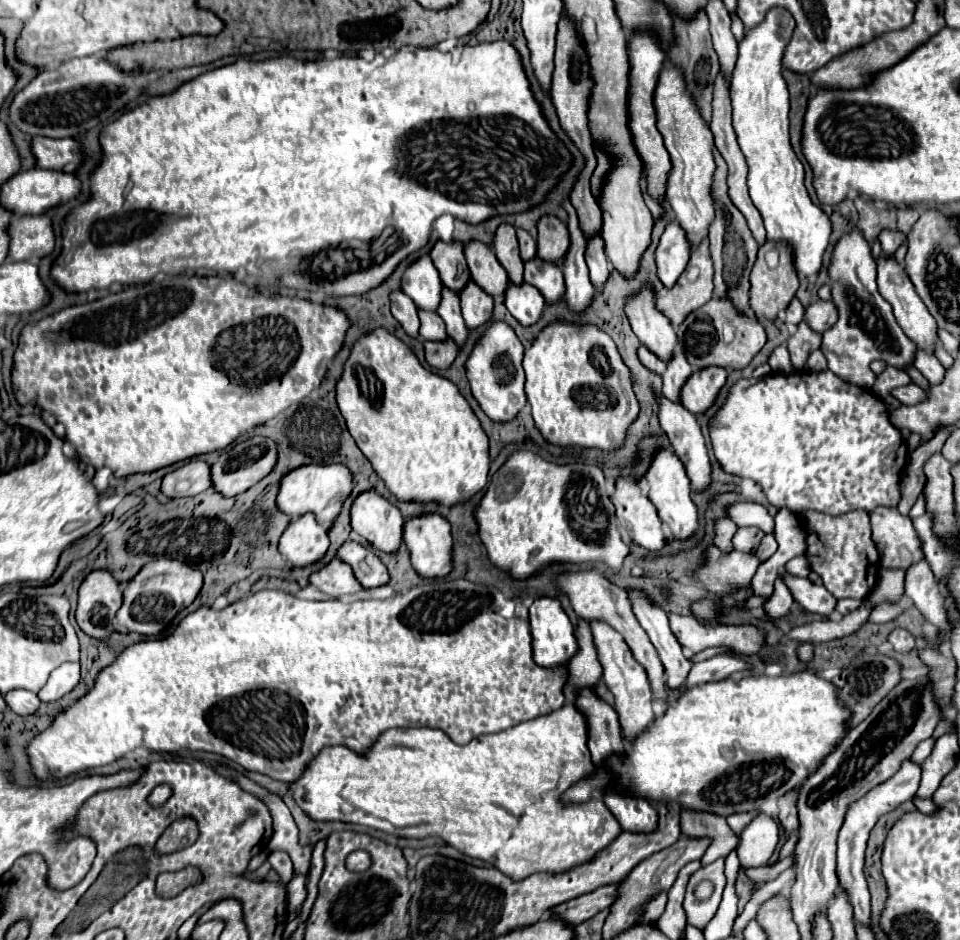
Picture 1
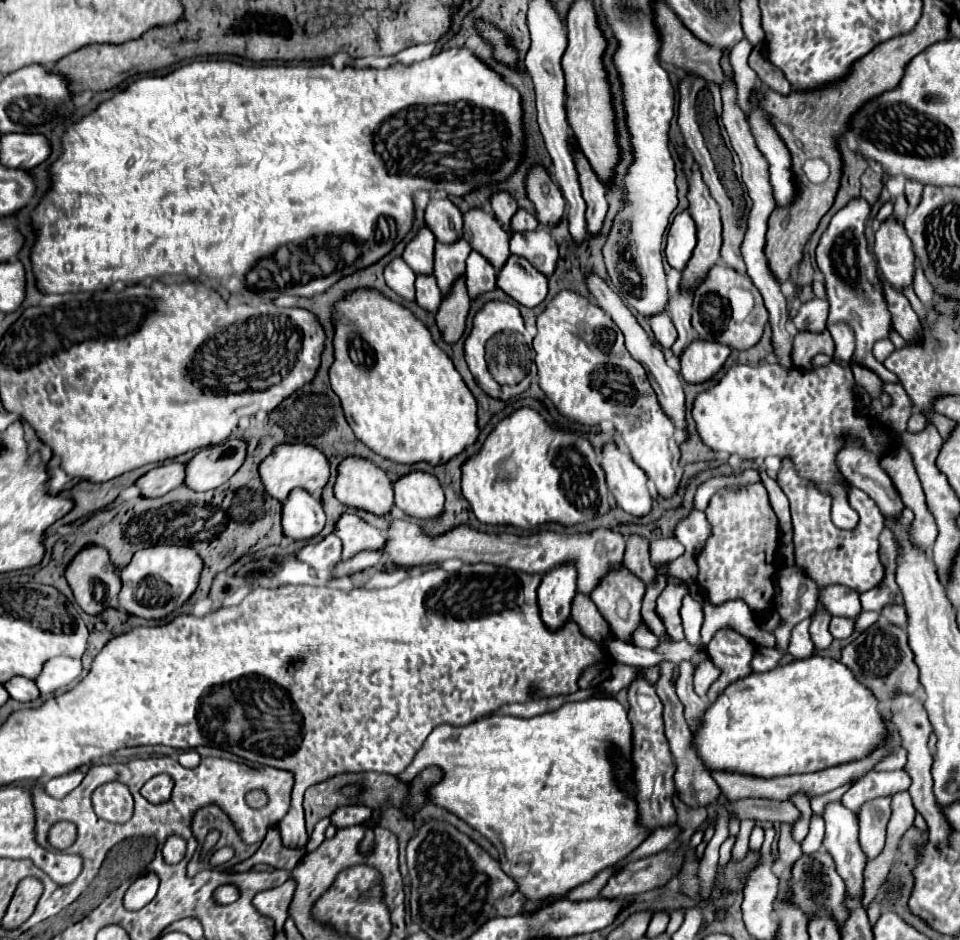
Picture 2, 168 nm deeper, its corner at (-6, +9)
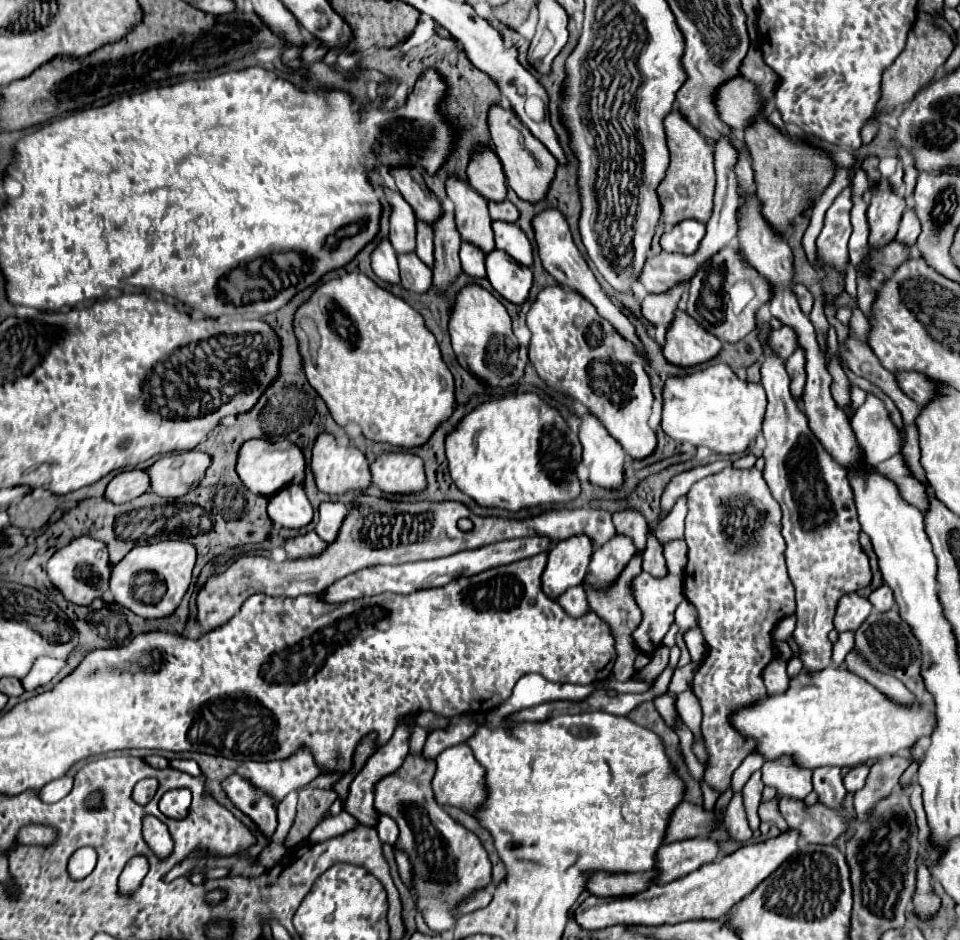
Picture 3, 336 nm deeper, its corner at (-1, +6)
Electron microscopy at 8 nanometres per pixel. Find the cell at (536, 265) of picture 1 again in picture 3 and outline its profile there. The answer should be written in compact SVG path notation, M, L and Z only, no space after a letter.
M492 222L492 230L494 230L494 244L498 250L504 250L524 266L532 266L532 244L516 224Z

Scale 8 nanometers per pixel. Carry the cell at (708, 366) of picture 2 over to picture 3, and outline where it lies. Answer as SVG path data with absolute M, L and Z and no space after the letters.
M678 310L664 338L664 358L678 366L694 366L714 358L720 352L720 340L708 334L694 318Z

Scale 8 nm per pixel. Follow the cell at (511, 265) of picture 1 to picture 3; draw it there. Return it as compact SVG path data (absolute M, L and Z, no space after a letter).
M478 146L472 152L466 172L470 186L486 200L502 202L506 198L506 180L500 158L488 146Z

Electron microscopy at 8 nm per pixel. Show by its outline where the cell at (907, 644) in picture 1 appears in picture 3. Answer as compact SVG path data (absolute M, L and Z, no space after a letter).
M884 582L880 588L876 588L870 596L868 596L868 600L872 602L872 606L878 610L878 612L886 612L886 610L890 610L892 606L894 606L894 594L892 594L892 590L890 590L890 586Z

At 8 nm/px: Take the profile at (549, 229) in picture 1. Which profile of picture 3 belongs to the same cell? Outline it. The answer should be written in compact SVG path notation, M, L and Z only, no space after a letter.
M498 104L490 106L488 128L490 128L494 150L496 150L498 158L502 160L504 174L508 178L508 186L522 200L528 200L528 202L544 200L548 186L554 180L554 172L556 172L556 166L558 166L556 158L552 158L552 154L548 154L548 148L538 138L532 136L532 132L516 118L514 110L508 108L508 106L498 106Z

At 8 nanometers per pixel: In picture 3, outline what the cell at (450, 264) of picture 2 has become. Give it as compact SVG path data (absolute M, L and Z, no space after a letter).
M416 220L416 254L426 266L434 266L434 246L432 246L432 228L430 224Z

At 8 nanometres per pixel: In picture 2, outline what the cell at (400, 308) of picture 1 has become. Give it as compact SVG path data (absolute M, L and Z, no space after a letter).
M397 257L385 267L385 281L387 285L407 301L415 301L415 273L407 267L407 263Z

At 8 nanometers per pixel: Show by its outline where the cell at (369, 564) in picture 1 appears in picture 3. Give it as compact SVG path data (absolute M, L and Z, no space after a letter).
M322 502L318 508L318 524L316 524L316 534L324 542L334 542L340 524L344 516L348 514L348 508L342 502Z

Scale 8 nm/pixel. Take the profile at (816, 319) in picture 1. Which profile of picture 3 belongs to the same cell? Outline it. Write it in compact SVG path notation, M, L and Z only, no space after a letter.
M788 326L774 330L768 336L768 342L770 342L772 350L776 350L776 354L780 354L780 358L784 358L784 360L796 350L796 334Z

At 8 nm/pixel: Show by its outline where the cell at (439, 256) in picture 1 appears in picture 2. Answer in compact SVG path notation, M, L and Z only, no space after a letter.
M431 199L425 219L439 243L453 243L463 237L463 215L449 199Z

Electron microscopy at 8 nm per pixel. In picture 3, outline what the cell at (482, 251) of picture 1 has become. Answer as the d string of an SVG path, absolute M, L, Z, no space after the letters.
M450 176L446 180L446 194L454 202L456 226L462 240L480 246L484 252L490 252L494 248L494 232L490 226L492 220L488 216L486 200L458 176Z

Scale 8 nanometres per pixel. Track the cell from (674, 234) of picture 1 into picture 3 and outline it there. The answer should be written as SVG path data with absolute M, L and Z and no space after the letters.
M690 218L690 220L676 224L672 230L664 232L660 238L660 246L666 252L680 252L688 256L698 250L704 234L706 234L706 224Z

